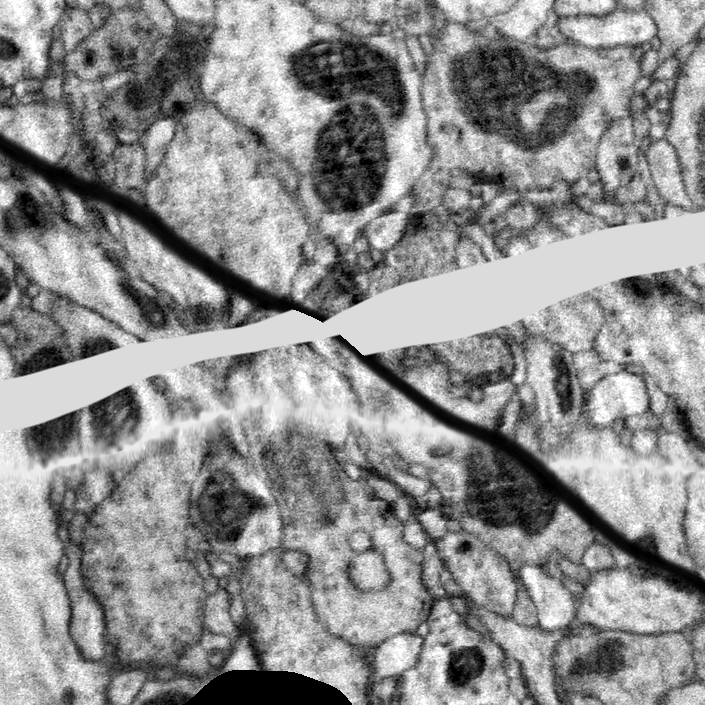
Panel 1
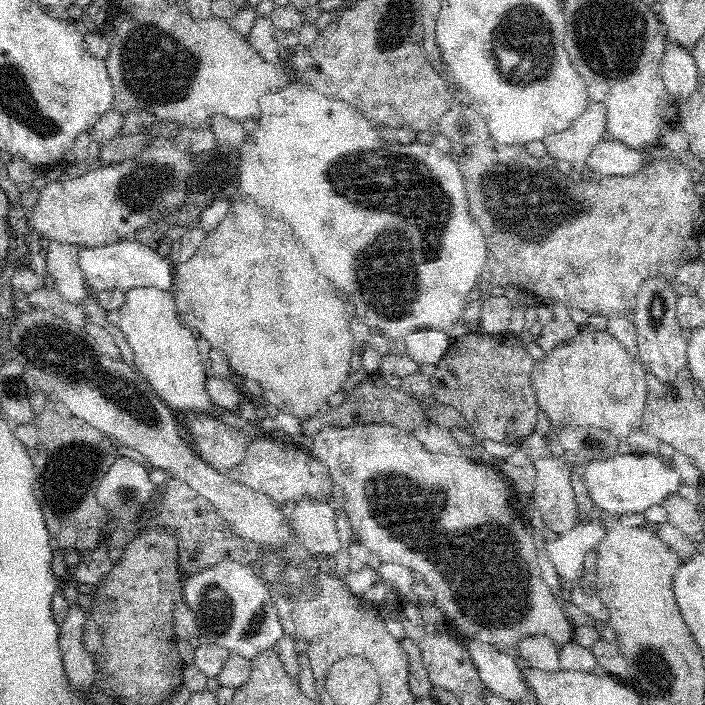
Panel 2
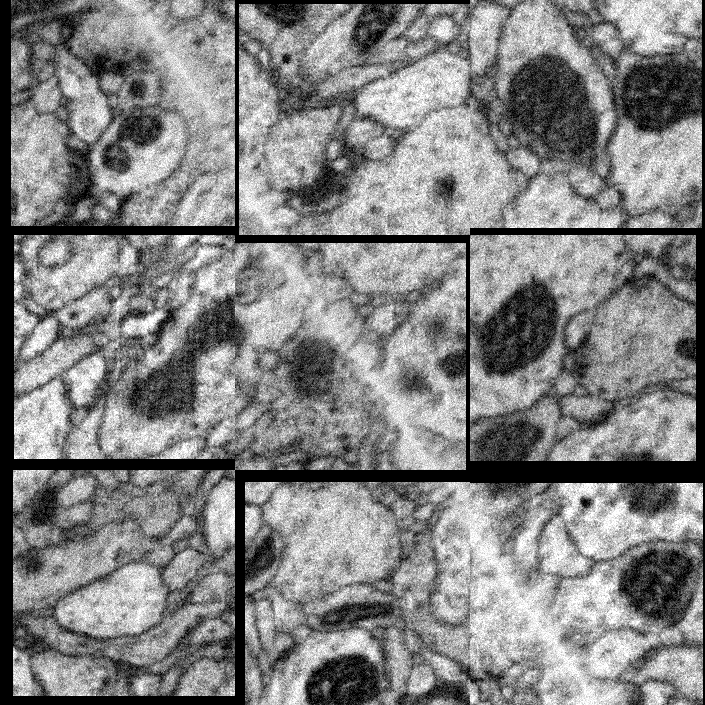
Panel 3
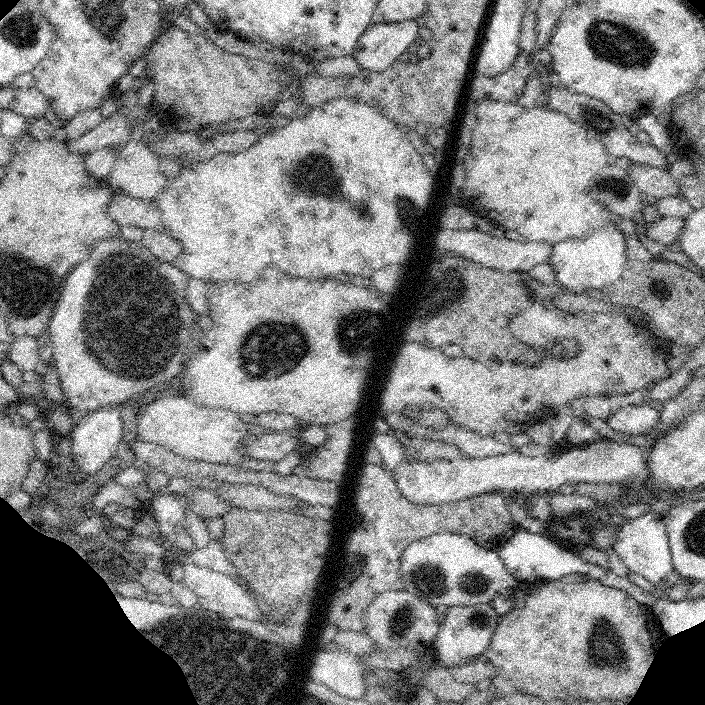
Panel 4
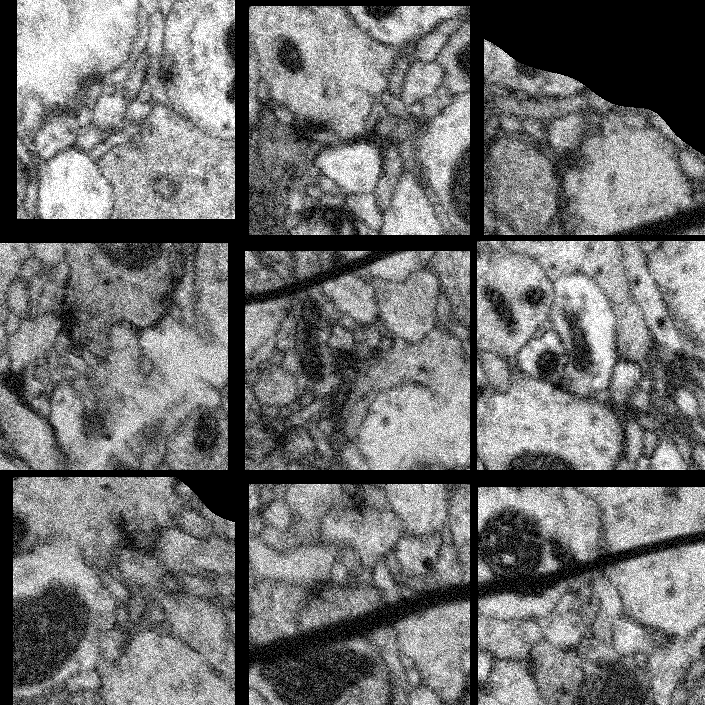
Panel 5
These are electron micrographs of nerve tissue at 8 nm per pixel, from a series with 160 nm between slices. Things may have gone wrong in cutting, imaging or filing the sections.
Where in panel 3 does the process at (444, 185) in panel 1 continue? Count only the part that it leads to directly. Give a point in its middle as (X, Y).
(499, 622)

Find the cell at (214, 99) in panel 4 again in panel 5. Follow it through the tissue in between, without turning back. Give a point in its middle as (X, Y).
(526, 190)

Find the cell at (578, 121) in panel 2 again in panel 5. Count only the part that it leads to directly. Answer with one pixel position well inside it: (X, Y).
(408, 310)

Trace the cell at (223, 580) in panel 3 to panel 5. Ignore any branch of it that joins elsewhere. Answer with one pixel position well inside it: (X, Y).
(107, 115)

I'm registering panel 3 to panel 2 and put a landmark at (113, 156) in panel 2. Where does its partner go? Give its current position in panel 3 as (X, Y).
(587, 54)

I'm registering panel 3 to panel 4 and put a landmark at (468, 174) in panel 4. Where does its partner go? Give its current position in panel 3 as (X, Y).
(370, 495)

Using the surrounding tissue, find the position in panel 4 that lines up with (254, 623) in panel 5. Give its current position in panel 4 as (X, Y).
(262, 622)

